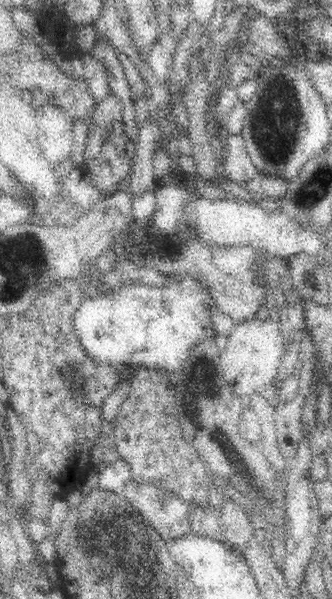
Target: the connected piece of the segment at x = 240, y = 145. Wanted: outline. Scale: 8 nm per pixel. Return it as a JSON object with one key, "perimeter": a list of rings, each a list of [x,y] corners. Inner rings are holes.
{"perimeter":[[[223,135],[228,142],[223,168],[228,174],[227,180],[240,182],[240,186],[250,182],[259,172],[254,165],[244,138],[241,135]]]}

